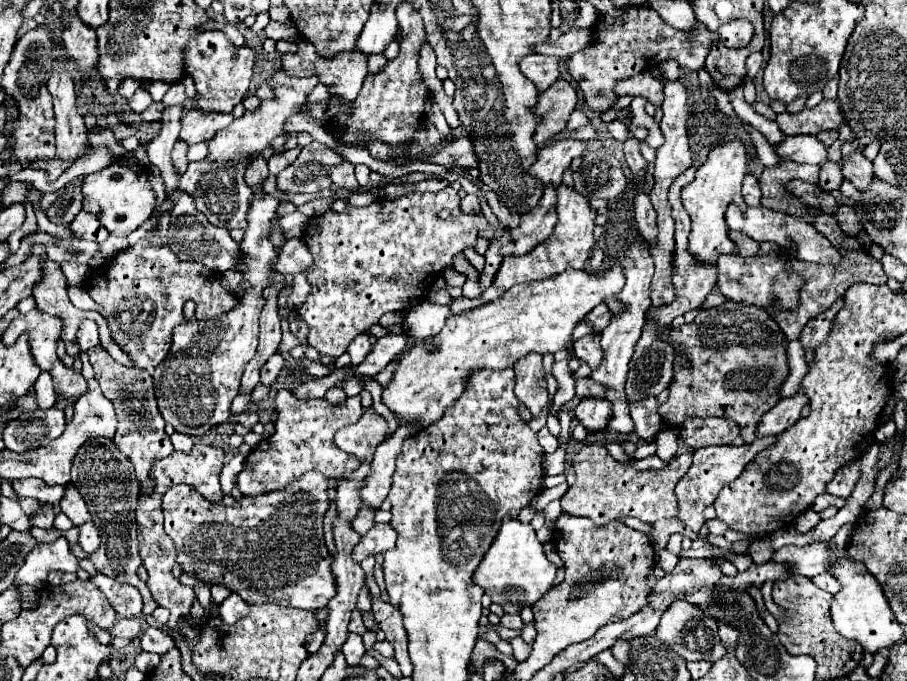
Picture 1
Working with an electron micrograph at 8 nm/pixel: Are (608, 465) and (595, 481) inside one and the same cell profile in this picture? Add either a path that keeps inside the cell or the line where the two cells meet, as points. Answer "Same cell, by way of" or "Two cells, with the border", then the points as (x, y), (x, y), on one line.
Same cell, by way of (599, 472)

